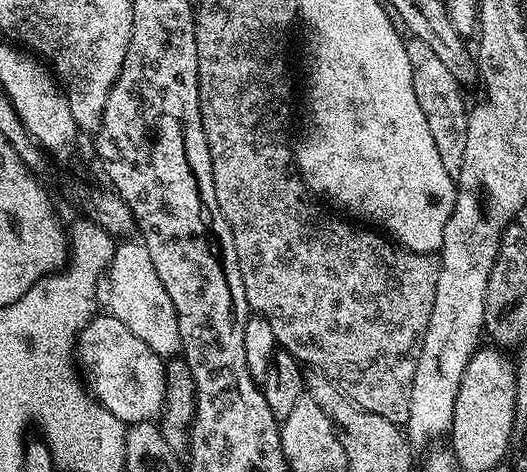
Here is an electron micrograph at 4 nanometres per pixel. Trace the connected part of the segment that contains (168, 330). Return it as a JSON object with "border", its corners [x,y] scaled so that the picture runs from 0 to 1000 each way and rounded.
{"border":[[[262,508],[230,511],[201,576],[211,667],[216,667],[250,708],[269,718],[306,758],[330,758],[343,748],[343,708],[338,703],[336,659],[315,610],[292,570],[285,534]]]}

